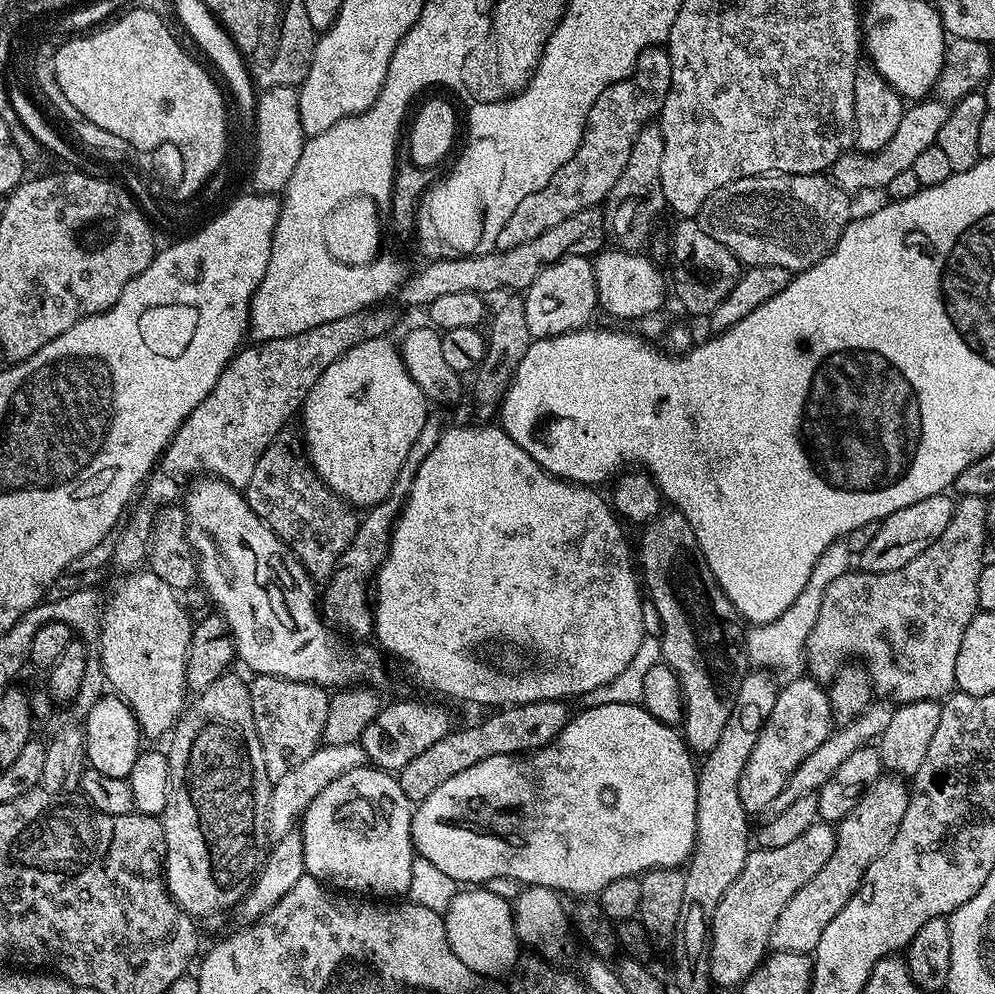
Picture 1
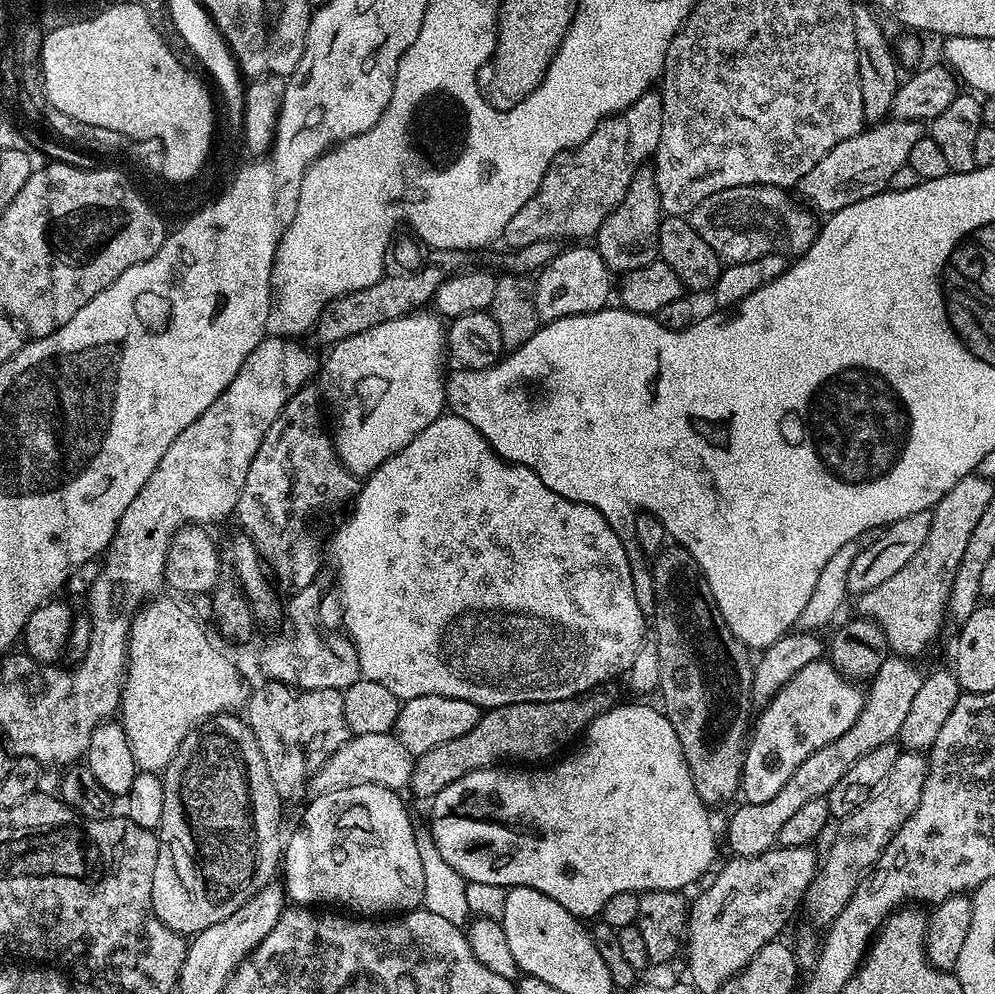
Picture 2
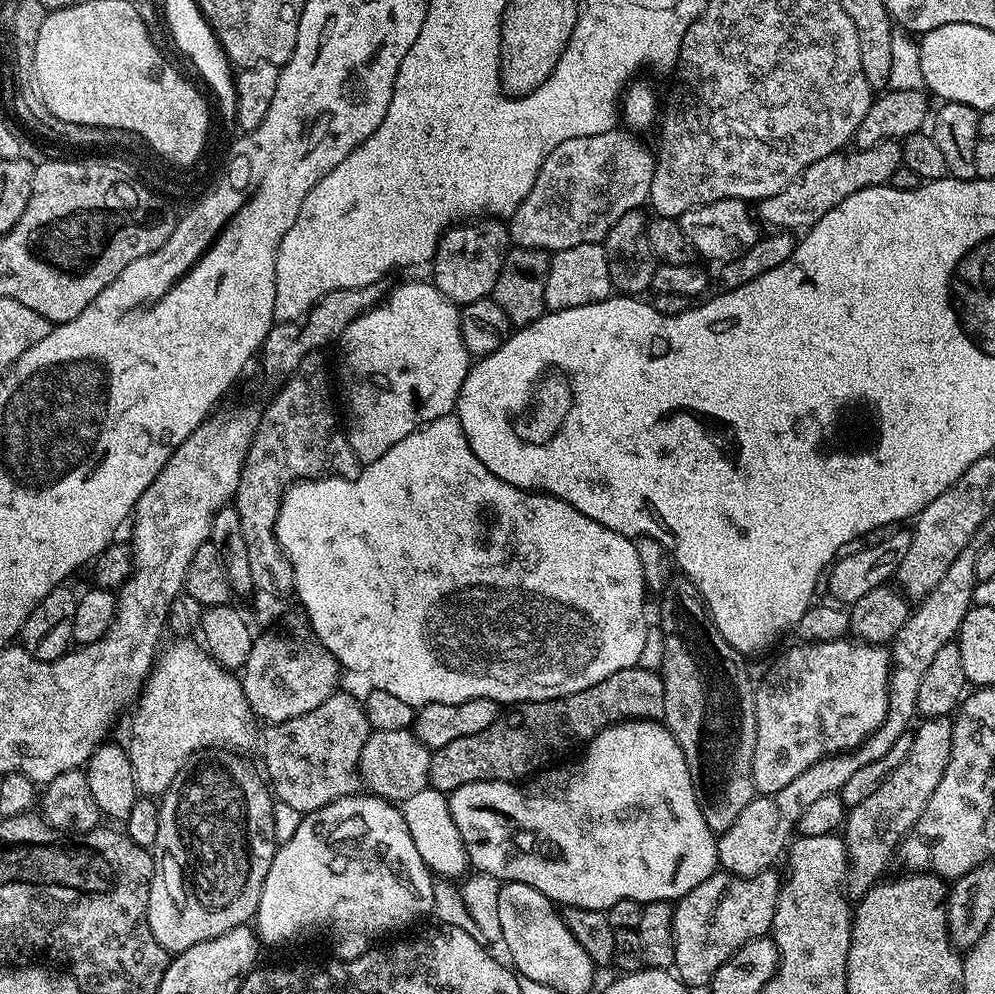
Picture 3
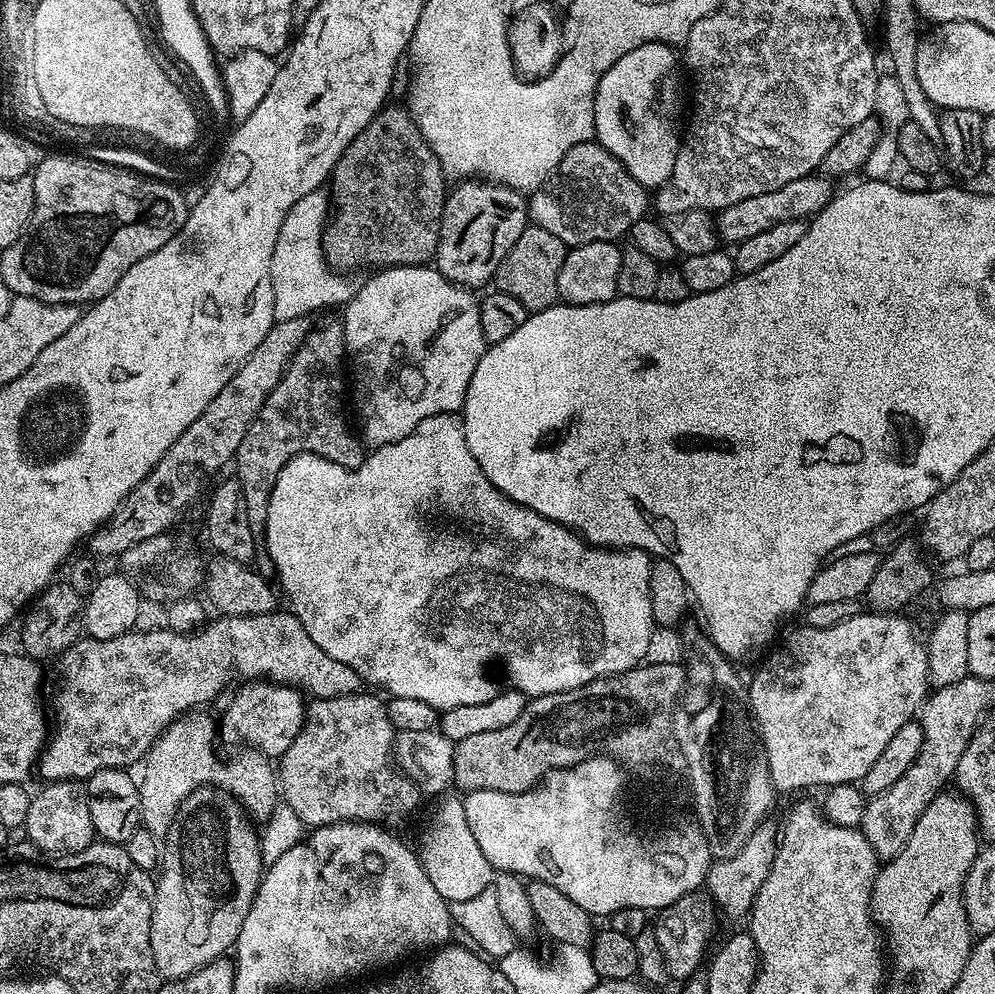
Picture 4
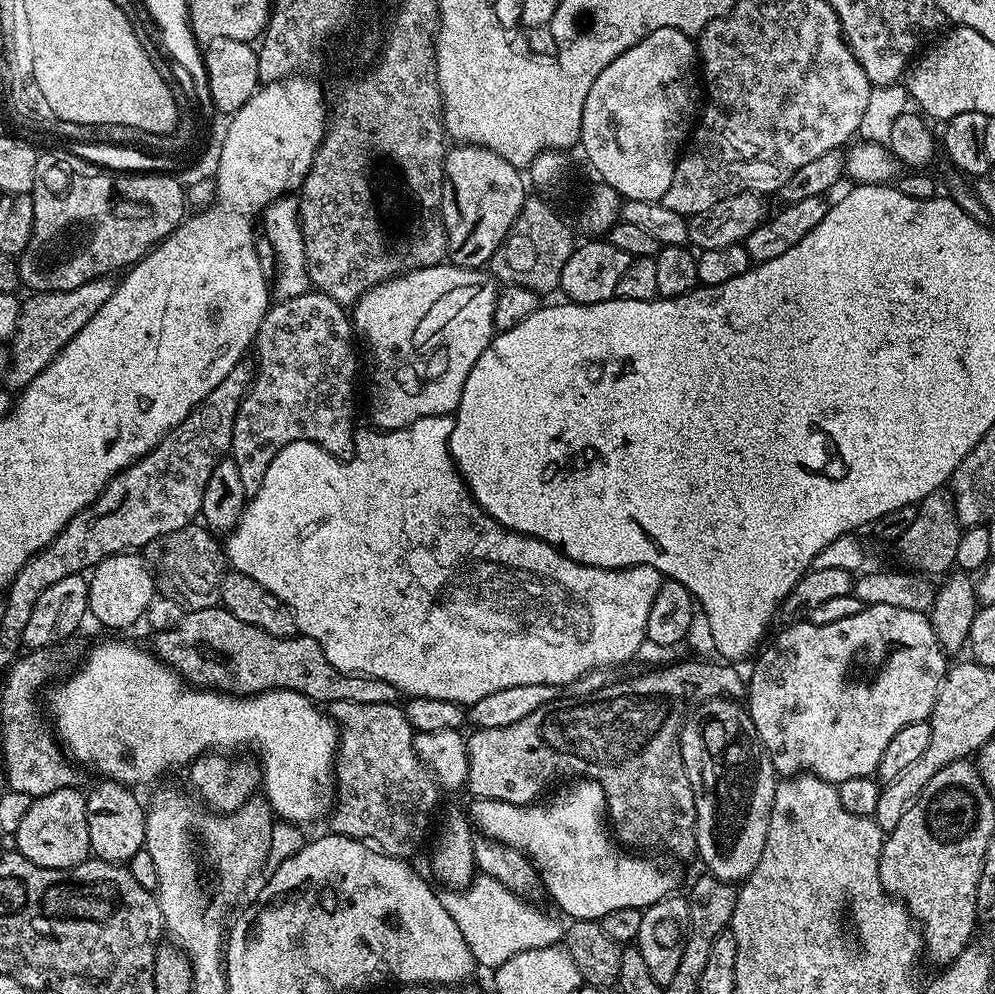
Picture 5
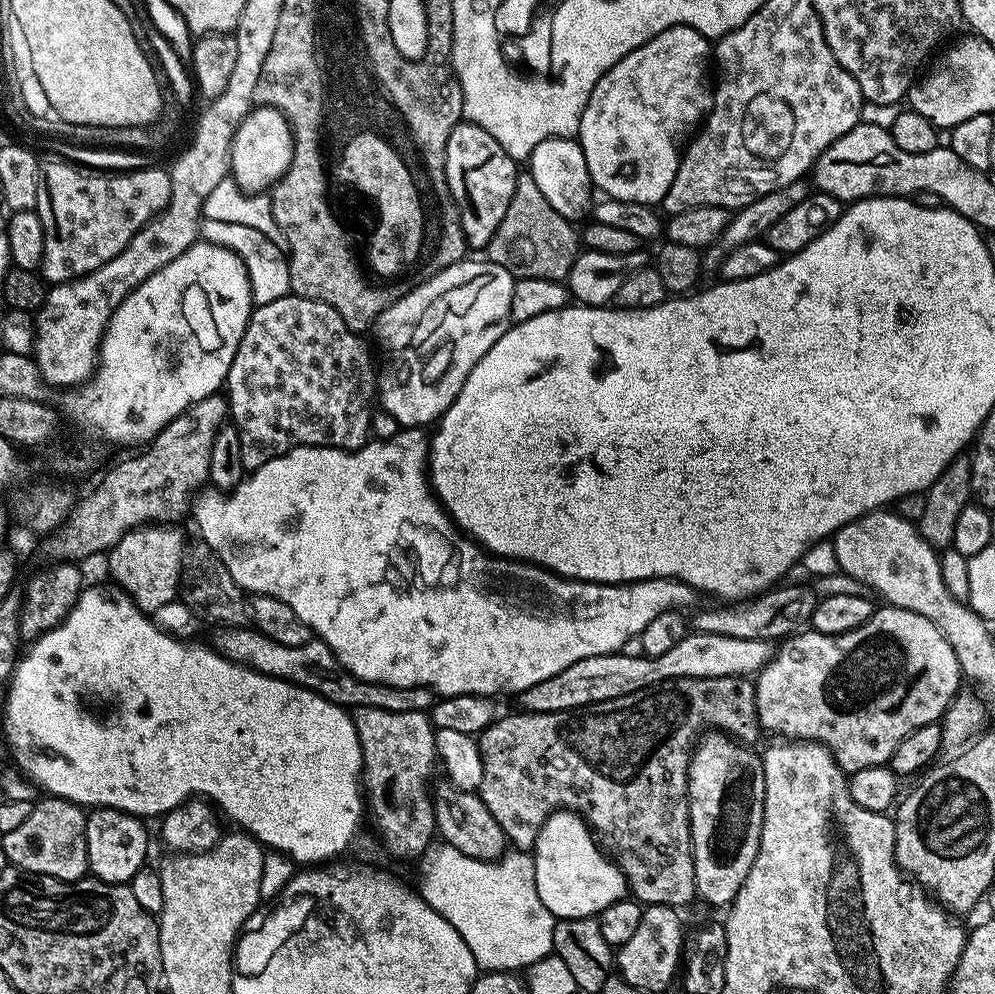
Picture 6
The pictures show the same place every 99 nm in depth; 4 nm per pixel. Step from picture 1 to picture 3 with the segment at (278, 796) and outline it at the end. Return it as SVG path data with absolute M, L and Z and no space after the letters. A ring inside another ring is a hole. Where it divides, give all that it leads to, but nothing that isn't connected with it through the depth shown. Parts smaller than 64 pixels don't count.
M409 729L373 731L366 746L362 748L358 771L361 781L371 795L380 796L389 802L403 802L423 788L429 787L431 761L432 752L416 737L415 731Z

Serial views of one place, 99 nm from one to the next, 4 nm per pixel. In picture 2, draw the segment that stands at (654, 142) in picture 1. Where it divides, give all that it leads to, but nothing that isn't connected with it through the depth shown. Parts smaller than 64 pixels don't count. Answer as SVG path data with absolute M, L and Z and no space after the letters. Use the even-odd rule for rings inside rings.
M651 167L639 168L630 178L626 198L618 202L616 209L608 215L606 222L596 231L594 247L613 274L627 274L650 266L659 257L659 224L662 219L660 195L656 185L656 173Z

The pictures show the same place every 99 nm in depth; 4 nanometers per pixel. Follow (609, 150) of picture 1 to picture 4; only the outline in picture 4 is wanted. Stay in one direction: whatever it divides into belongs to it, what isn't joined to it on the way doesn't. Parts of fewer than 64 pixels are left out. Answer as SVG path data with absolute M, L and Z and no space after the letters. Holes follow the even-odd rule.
M595 139L582 142L578 146L570 146L564 152L561 160L556 162L556 170L552 177L541 188L527 197L528 218L535 227L550 230L554 238L562 238L562 242L569 246L589 244L610 240L619 241L619 236L627 237L632 231L634 222L645 219L647 208L650 208L649 189L643 188L634 178L630 178L628 171L614 158L614 154L597 144Z

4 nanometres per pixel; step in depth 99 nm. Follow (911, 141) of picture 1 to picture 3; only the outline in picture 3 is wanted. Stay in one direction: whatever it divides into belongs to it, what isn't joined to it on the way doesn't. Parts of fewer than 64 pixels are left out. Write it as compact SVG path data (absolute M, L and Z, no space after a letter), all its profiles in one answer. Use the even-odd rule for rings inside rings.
M886 140L872 148L841 150L806 166L789 184L782 186L778 194L767 196L759 201L758 216L761 221L772 224L776 230L807 230L816 224L822 214L829 212L838 202L858 194L863 188L875 188L889 183L896 168L901 167L900 144L895 140Z

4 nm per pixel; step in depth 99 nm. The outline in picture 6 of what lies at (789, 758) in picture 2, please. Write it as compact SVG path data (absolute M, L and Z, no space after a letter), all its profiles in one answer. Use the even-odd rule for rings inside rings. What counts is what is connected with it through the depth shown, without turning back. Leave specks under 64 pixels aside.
M880 606L862 626L849 632L822 634L801 630L787 637L773 651L772 661L758 673L754 683L756 716L765 733L777 732L780 738L825 744L841 770L851 774L866 770L866 766L887 764L906 734L918 726L937 723L961 691L962 677L950 642L942 638L930 618L922 618L914 610Z

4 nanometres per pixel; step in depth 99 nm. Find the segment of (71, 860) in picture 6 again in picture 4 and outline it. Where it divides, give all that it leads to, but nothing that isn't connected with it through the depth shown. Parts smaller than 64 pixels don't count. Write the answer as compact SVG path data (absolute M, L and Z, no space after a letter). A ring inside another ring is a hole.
M53 780L43 785L44 789L33 795L30 814L22 829L27 843L49 854L81 852L94 843L96 831L90 822L90 806L85 785L78 780Z

